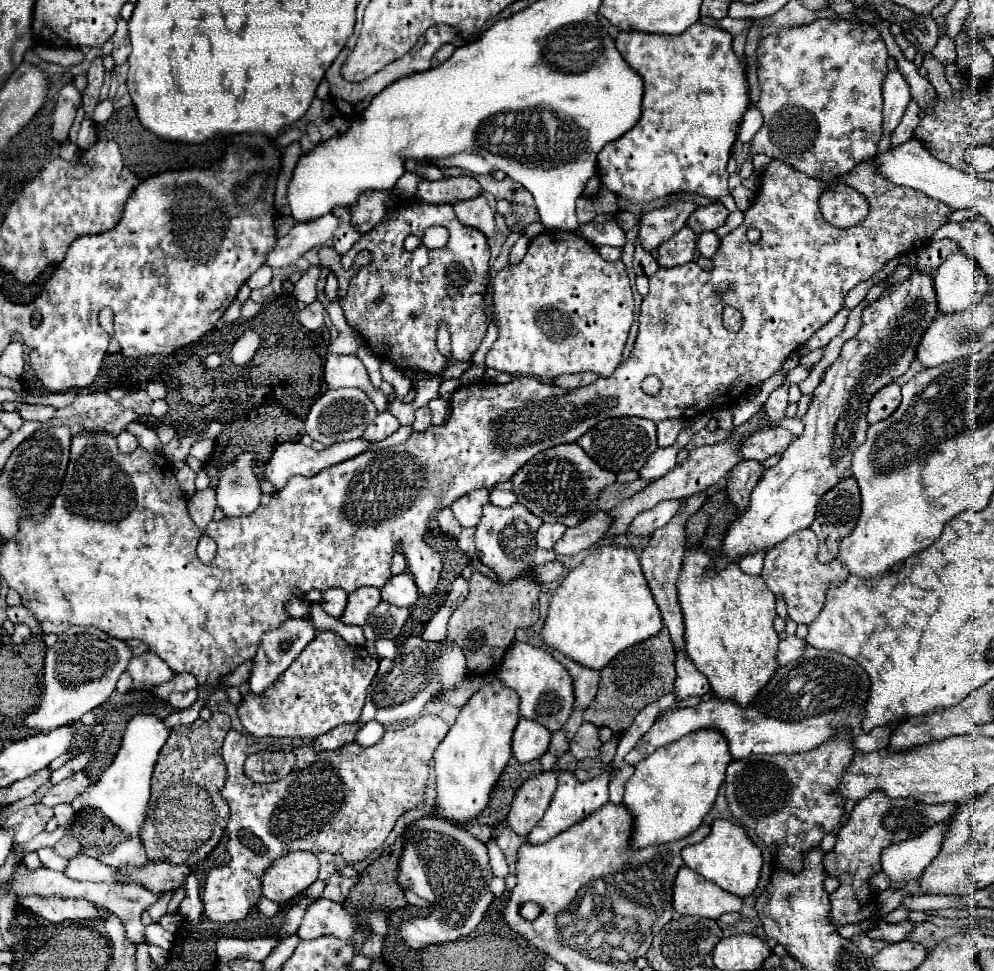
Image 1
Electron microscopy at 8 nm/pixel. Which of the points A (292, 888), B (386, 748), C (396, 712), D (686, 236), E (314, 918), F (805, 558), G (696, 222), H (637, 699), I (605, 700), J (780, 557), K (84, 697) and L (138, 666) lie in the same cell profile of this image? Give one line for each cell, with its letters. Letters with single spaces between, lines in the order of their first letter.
A
B
C
D
E
F J
G
H I
K
L

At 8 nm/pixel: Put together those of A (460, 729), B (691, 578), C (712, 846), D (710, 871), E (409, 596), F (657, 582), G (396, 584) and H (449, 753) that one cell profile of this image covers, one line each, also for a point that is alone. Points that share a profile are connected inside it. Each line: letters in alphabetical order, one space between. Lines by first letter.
A H
B
C D
E G
F

